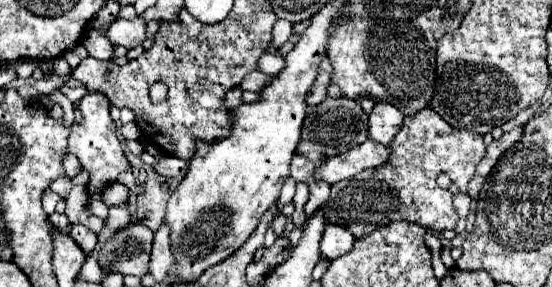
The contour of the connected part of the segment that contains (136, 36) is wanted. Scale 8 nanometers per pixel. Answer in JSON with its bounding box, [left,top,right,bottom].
[107,17,145,49]

